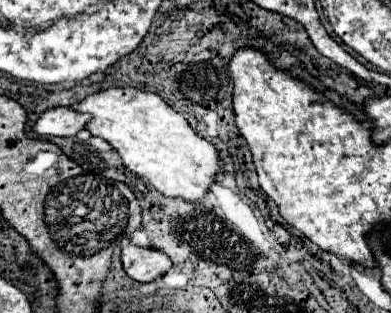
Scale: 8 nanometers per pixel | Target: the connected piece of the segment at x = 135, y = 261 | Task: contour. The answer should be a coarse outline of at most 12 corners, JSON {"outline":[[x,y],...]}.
{"outline":[[131,244],[121,248],[127,276],[153,282],[171,268],[167,254]]}

